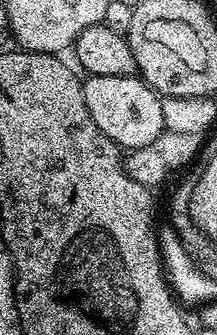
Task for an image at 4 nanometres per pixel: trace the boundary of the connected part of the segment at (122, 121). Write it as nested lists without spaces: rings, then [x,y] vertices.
[[[86,76],[83,81],[83,99],[87,99],[87,111],[91,111],[95,127],[99,127],[99,131],[103,131],[103,135],[122,150],[143,147],[154,141],[159,134],[166,132],[161,97],[140,76]]]

